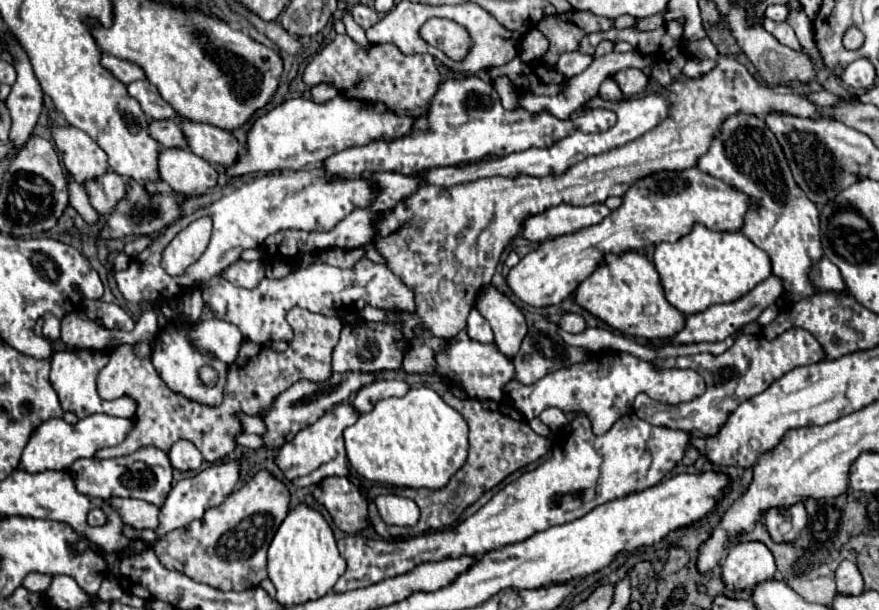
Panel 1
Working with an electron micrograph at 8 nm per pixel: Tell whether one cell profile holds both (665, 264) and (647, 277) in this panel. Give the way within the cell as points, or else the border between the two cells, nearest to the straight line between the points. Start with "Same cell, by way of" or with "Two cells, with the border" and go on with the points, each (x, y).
Two cells, with the border (653, 261), (658, 271), (660, 284), (662, 285), (666, 300), (684, 314), (685, 317)

